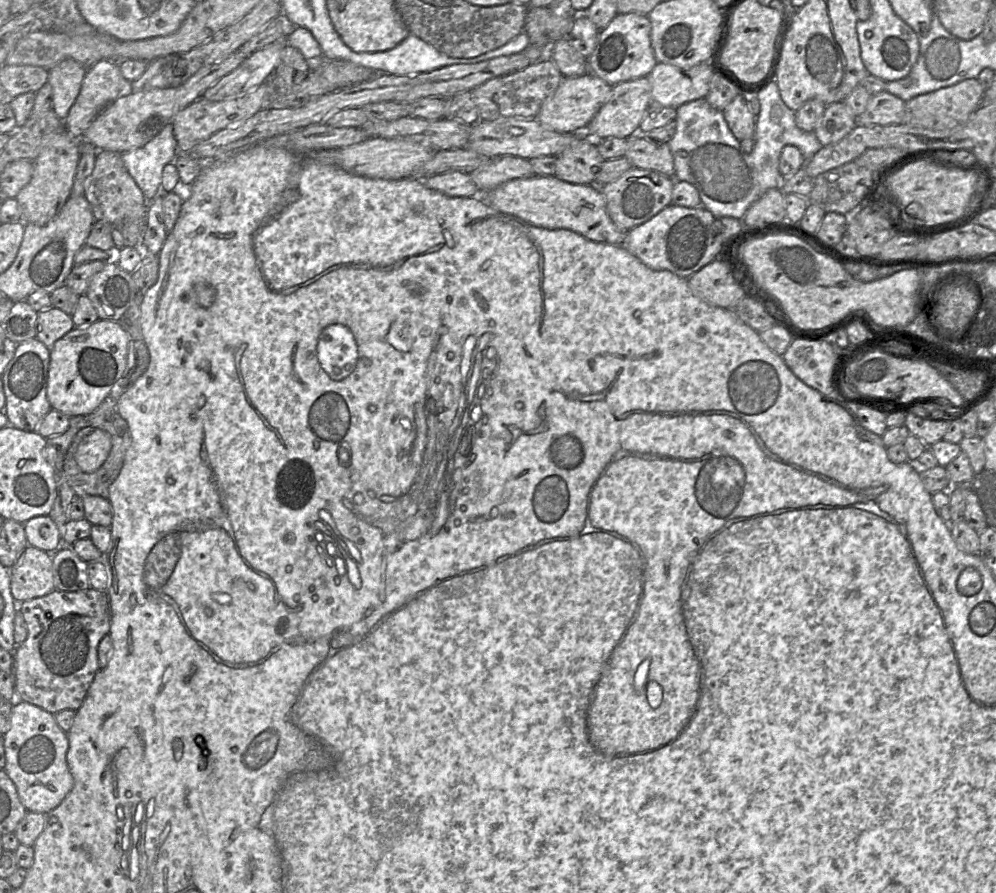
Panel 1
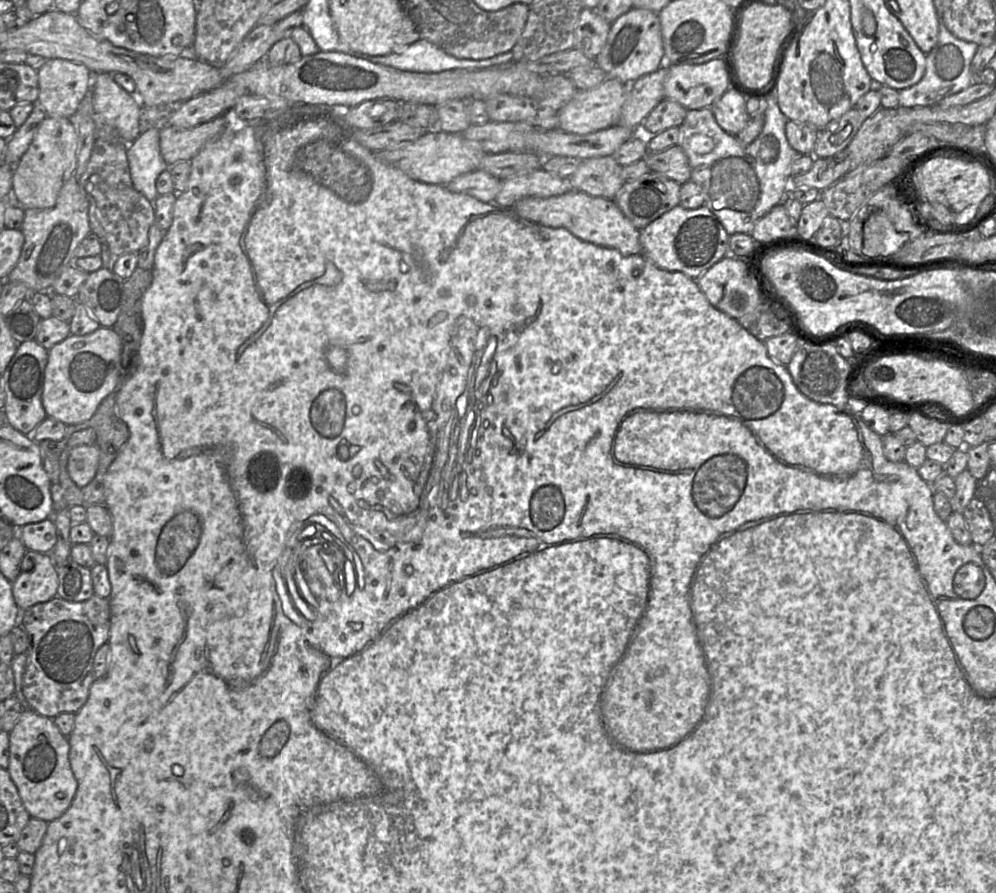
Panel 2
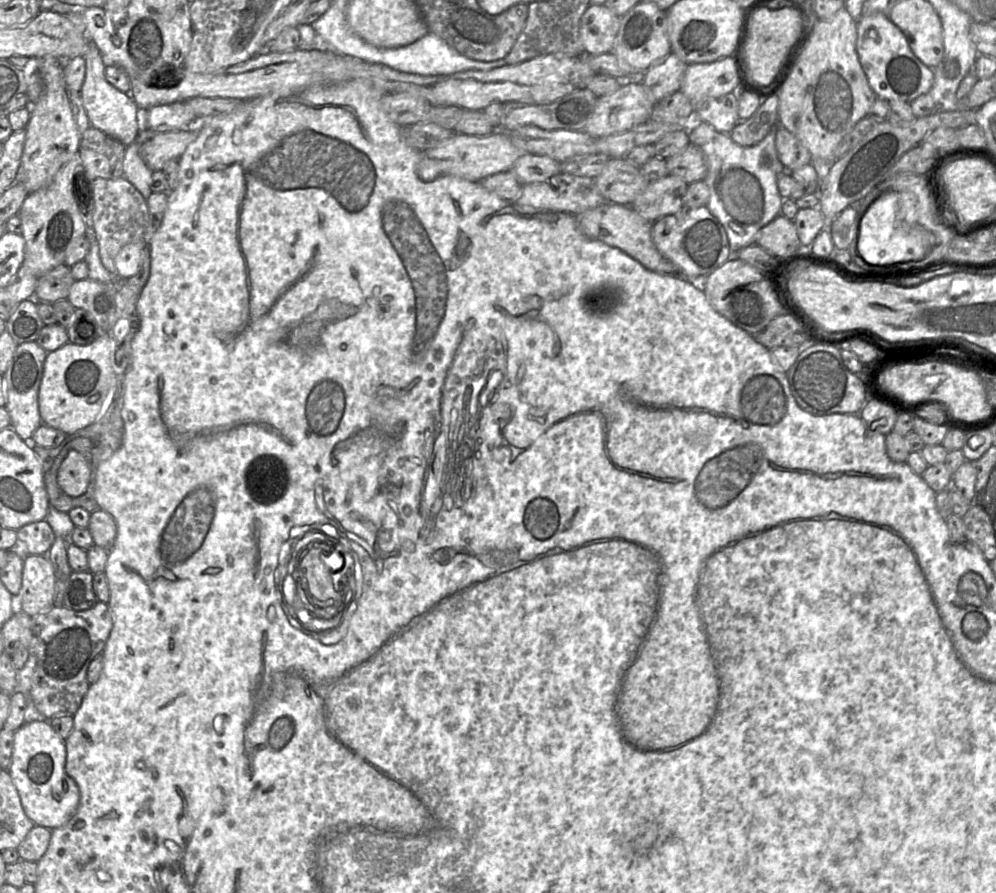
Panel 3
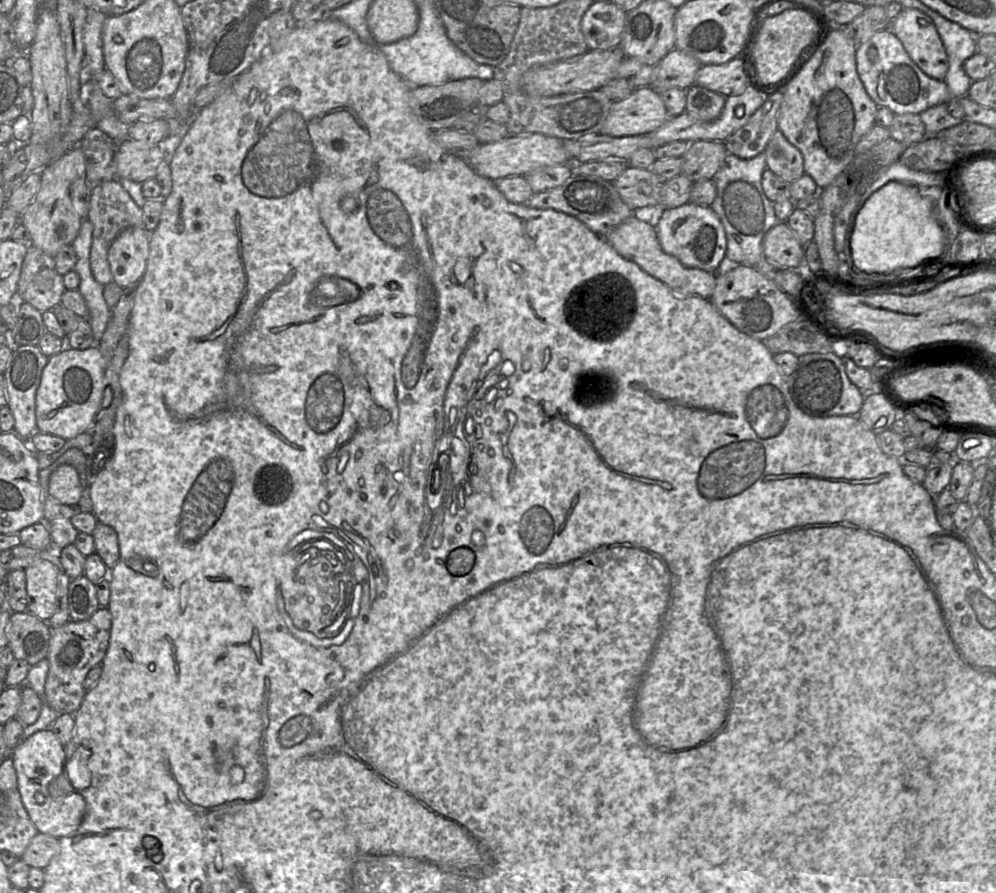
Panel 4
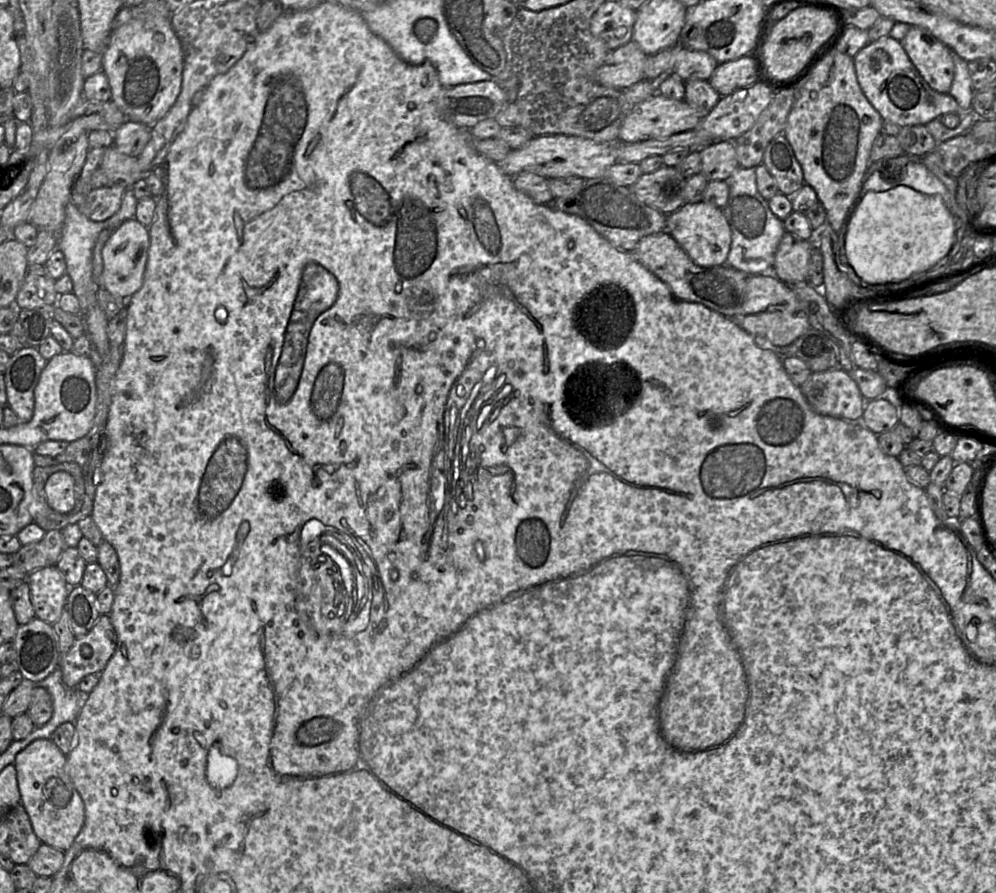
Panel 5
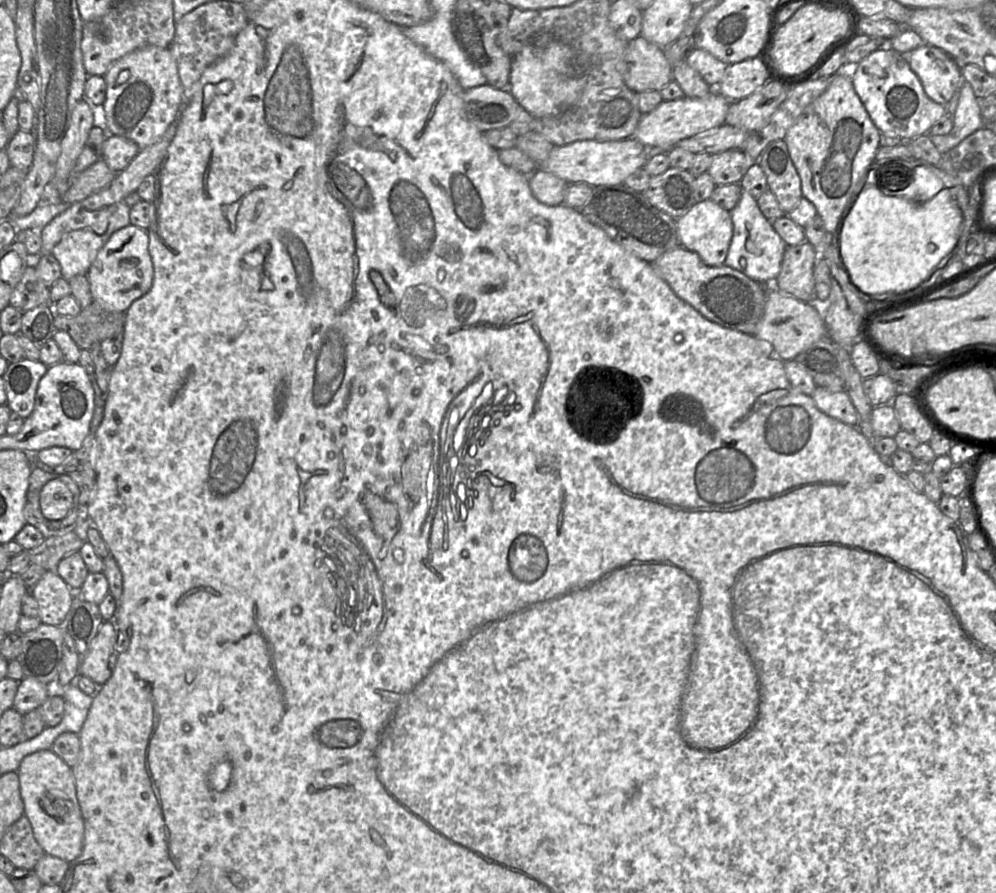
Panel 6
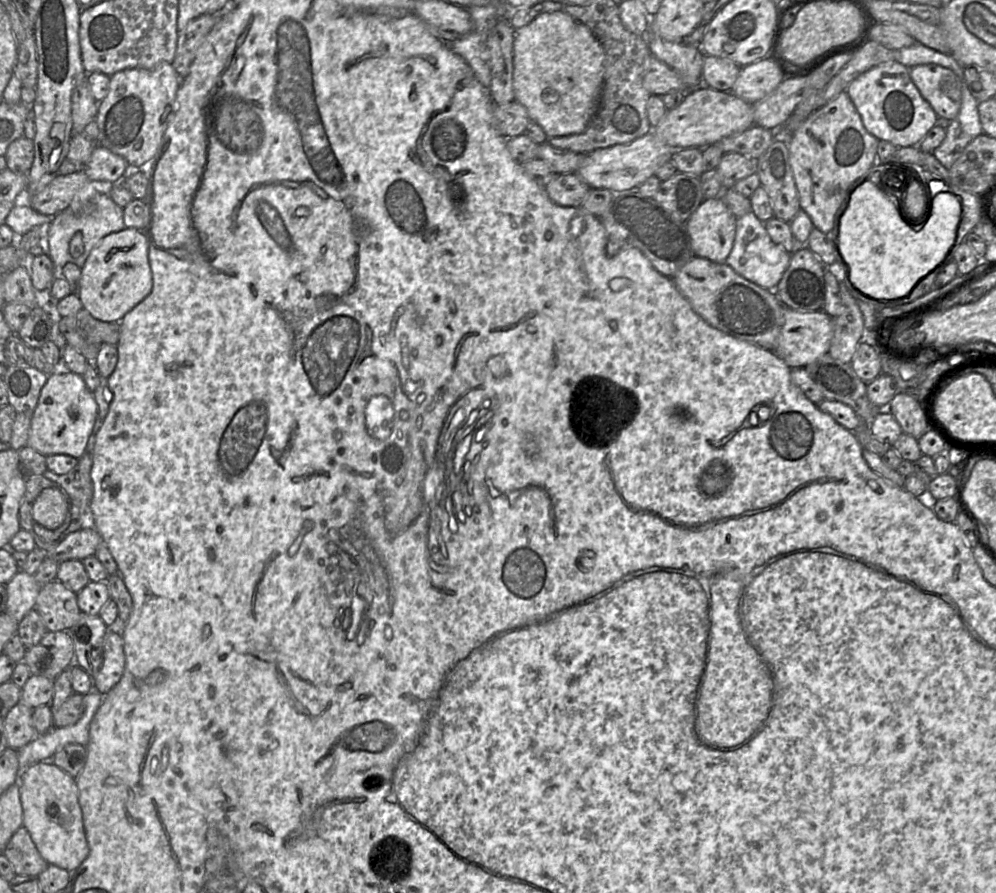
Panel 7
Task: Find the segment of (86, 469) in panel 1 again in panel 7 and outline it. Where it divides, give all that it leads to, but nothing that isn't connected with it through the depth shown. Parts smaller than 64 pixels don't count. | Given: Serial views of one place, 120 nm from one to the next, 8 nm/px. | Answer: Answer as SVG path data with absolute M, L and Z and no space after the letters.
M44 488L32 506L33 519L43 527L54 530L65 521L69 511L69 497L59 488Z

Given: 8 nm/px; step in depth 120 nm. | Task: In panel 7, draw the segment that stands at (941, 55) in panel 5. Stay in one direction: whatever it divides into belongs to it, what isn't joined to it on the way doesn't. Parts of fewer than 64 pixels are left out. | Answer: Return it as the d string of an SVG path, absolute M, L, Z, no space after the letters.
M921 64L910 68L909 76L938 117L952 120L957 116L962 102L961 83L951 69Z

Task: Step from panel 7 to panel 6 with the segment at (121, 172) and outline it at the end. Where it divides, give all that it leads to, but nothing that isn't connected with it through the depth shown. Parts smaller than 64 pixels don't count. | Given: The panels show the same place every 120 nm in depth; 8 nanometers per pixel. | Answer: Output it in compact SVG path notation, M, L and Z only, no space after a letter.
M109 134L103 143L102 159L113 172L120 173L139 152L140 148L134 141Z

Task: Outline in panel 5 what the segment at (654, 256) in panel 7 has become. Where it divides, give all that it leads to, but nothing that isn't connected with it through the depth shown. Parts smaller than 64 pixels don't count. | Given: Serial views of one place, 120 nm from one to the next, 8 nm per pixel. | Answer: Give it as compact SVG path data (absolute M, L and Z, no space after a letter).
M606 178L584 179L583 187L576 196L554 198L549 206L580 216L612 245L628 253L633 253L643 237L666 231L667 215L638 200L628 186Z

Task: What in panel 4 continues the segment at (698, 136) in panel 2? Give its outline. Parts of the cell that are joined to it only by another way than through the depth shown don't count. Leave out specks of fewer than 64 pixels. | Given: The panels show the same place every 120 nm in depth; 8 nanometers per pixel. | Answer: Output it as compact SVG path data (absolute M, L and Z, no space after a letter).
M764 152L751 159L741 159L728 153L723 166L712 178L716 186L716 197L710 207L725 229L727 258L740 265L756 265L763 256L765 234L779 222L775 215L774 202L766 197L762 188L761 178L765 169Z

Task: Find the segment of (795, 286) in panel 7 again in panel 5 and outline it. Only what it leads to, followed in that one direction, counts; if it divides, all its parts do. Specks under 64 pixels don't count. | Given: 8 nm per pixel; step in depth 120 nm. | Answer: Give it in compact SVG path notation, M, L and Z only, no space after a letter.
M785 231L774 257L774 276L785 283L808 281L812 250L813 241L805 241Z

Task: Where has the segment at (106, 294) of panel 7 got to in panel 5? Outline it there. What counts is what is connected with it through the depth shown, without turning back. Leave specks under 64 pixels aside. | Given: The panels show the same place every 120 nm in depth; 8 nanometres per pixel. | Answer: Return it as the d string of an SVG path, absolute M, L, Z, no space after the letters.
M134 218L122 223L111 234L103 247L103 272L100 287L104 287L110 293L119 295L125 299L131 298L142 287L149 246L150 235L148 227L145 227Z

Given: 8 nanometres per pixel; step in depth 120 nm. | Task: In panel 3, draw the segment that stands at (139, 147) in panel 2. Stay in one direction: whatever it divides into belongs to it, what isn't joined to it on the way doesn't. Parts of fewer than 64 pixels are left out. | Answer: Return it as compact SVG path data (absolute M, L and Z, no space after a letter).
M137 141L126 147L123 170L123 177L147 200L152 194L150 185L153 171L148 168L140 156Z

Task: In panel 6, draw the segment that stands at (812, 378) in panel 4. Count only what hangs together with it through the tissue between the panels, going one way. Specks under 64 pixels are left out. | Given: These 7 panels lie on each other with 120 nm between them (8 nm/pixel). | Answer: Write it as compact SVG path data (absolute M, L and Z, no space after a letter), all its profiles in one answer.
M816 387L811 398L817 408L826 415L857 427L858 414L846 391L832 392L826 388Z

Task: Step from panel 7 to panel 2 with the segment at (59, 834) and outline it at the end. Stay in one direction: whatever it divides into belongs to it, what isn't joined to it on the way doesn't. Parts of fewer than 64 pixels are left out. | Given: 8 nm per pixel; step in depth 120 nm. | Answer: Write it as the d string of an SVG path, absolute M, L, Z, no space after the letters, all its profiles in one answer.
M23 709L14 728L9 732L9 762L7 770L17 787L22 803L33 818L51 822L71 805L77 780L72 771L70 745L52 718L33 709Z

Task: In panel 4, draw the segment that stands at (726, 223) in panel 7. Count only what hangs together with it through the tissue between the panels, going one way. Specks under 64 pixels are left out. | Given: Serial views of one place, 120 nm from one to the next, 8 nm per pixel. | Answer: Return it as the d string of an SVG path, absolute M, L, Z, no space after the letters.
M693 202L684 205L660 209L659 215L656 217L656 228L658 240L662 249L674 257L676 257L683 265L690 268L699 268L707 272L717 273L723 259L726 257L727 240L726 233L722 222L710 206L702 206Z

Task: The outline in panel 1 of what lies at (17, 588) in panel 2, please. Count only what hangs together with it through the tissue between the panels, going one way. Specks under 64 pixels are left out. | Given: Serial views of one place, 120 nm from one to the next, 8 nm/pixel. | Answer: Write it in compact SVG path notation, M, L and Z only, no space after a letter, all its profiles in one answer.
M28 545L10 571L13 598L22 603L55 589L52 553Z

